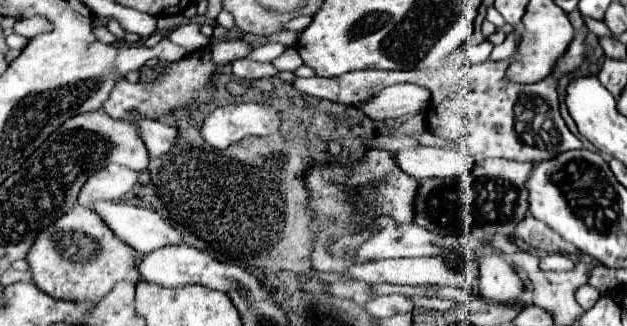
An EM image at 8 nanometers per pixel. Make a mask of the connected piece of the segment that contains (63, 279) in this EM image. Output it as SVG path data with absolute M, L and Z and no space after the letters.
M73 205L45 227L25 257L33 283L41 291L71 301L99 301L117 281L139 283L141 277L135 269L135 259L137 253L125 247L123 241L117 241L97 213L81 205Z

